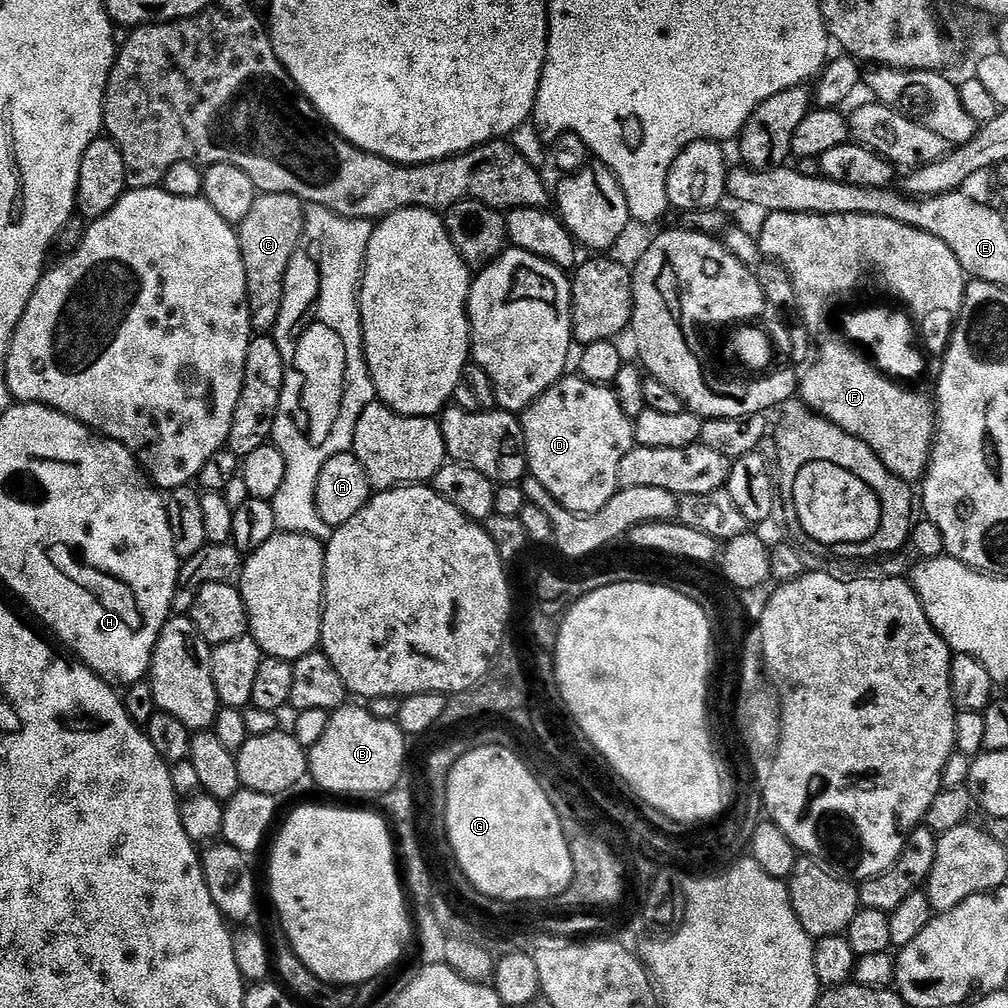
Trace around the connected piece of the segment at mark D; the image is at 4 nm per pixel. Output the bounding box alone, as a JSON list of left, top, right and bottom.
[520,374,636,516]

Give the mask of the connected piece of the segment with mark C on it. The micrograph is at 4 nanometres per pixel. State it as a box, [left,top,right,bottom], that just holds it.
[238,192,305,334]

